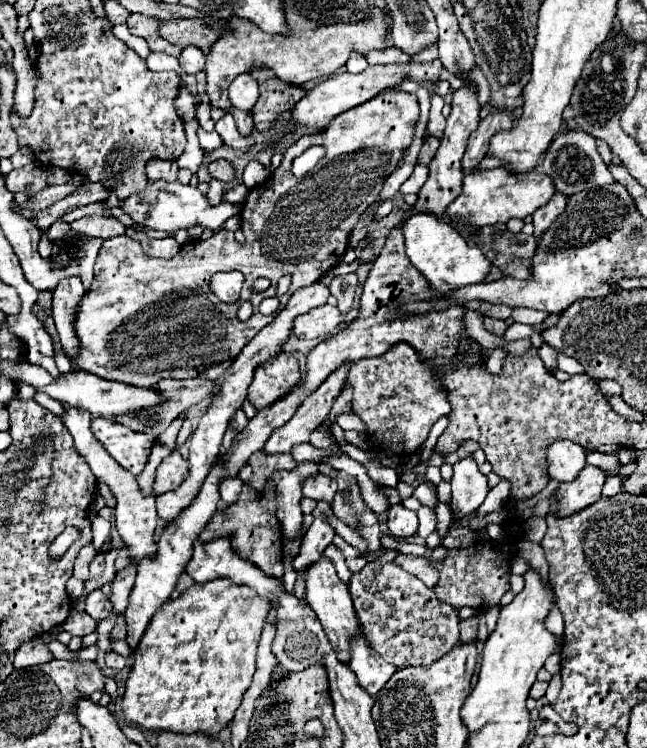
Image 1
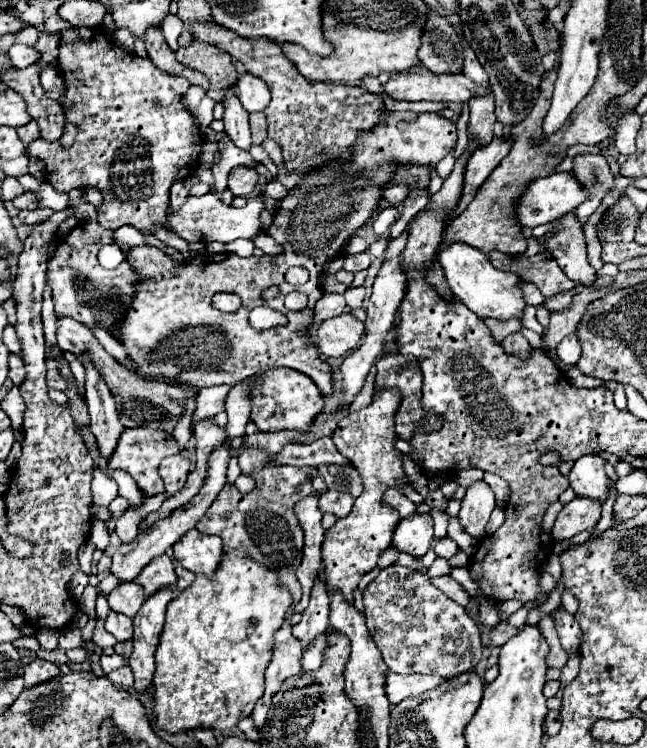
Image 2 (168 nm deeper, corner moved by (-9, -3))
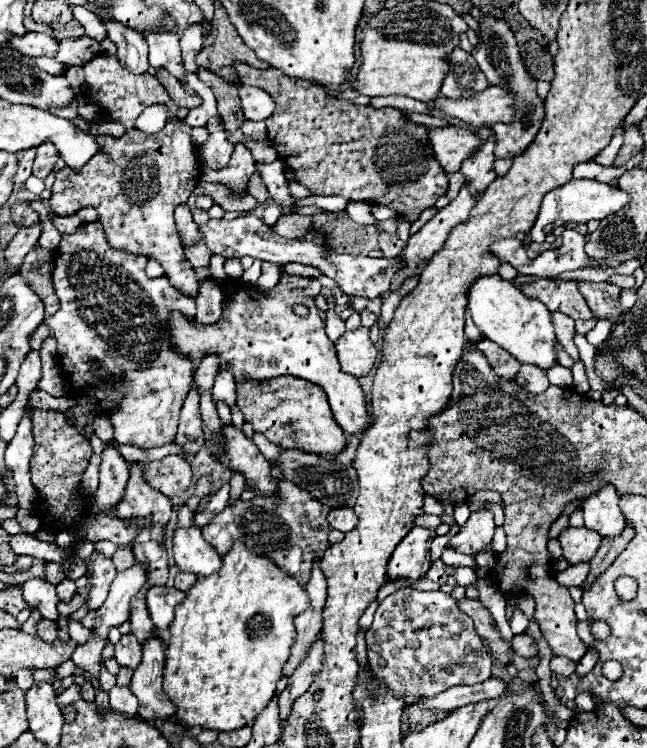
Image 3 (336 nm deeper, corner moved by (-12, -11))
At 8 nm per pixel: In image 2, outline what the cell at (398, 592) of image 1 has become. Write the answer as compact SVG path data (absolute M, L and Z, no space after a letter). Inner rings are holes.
M399 564L381 570L363 594L369 634L389 670L401 676L437 674L453 678L471 672L483 658L479 626L463 606L449 600L429 580L425 572L415 572Z

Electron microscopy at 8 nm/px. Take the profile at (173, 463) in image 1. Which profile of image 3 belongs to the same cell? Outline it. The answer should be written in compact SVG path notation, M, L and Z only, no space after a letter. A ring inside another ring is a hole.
M166 456L164 460L146 462L144 478L164 496L184 494L192 484L192 468L182 456Z

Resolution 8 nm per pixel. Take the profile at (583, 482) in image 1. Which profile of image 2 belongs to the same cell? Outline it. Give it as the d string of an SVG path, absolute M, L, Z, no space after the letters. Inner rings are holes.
M577 496L573 502L565 504L559 512L555 526L553 526L553 540L567 540L583 530L593 528L599 522L601 516L601 504L591 498Z

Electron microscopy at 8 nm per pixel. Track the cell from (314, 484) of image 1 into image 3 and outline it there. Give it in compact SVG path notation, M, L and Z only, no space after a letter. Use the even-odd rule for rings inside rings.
M332 508L328 514L328 522L332 528L340 532L350 532L358 524L358 516L352 508Z

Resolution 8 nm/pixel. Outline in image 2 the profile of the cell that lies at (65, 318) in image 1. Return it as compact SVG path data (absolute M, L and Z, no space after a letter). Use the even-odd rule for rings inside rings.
M89 362L85 364L85 378L87 378L85 396L87 396L89 416L91 416L89 428L97 438L101 456L105 460L109 460L109 456L113 456L113 448L117 446L117 440L125 428L119 422L119 416L115 410L115 400L107 388L107 384L101 380L99 372Z

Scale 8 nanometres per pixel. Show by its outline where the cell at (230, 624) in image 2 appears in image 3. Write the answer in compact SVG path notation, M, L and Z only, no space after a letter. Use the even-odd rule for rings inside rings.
M234 544L218 572L198 578L184 602L176 606L176 616L170 624L164 692L176 706L178 722L218 732L232 732L252 724L276 692L276 682L282 676L282 666L296 638L292 620L304 612L304 608L308 608L308 594L292 576L276 568L272 560L248 552L244 544Z

